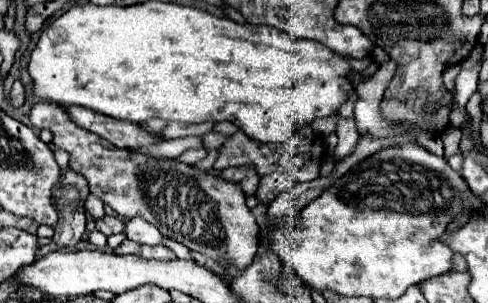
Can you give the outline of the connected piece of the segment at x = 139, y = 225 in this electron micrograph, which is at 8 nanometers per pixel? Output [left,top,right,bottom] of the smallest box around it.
[133,218,163,246]

